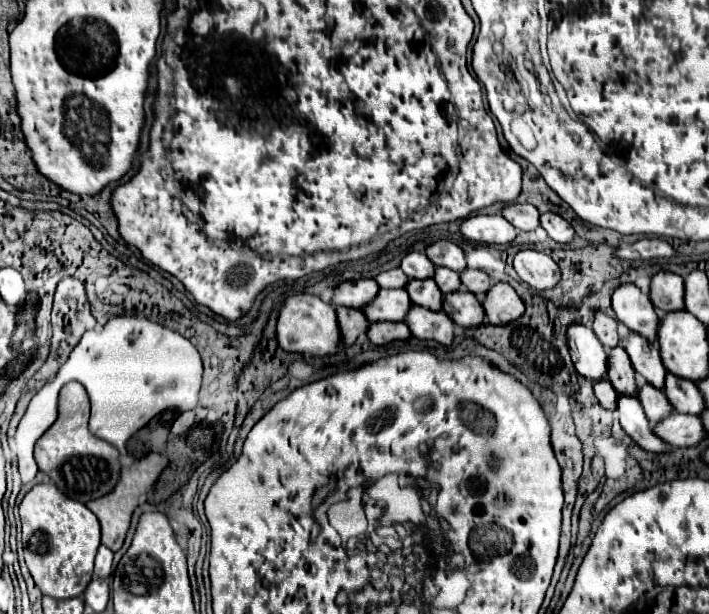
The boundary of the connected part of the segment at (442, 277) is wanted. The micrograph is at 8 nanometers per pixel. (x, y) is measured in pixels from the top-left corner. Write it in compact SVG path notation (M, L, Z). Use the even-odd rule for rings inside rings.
M437 267L433 279L435 279L435 283L439 285L439 289L441 289L443 293L453 293L453 291L461 289L461 277L459 277L459 273L455 273L455 271L451 271L451 269Z

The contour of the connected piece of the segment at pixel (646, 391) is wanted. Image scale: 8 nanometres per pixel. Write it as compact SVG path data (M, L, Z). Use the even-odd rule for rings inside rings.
M645 383L641 389L639 389L639 395L637 399L641 401L645 413L647 413L647 419L651 423L657 423L657 421L663 421L665 417L669 417L669 413L673 413L673 405L669 403L669 399L665 397L665 393L661 389L655 389L653 385Z

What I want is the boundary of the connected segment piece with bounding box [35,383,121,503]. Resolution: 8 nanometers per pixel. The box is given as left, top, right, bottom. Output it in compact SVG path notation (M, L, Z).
M67 383L61 393L59 393L59 417L57 421L45 431L45 435L35 443L35 461L39 465L39 469L43 473L49 475L49 479L67 495L73 497L75 501L81 503L89 503L93 499L99 499L107 493L113 491L113 487L117 485L117 469L121 473L121 463L117 467L117 449L109 443L105 443L103 439L97 439L89 429L87 429L87 421L89 421L89 397L87 391L81 383Z

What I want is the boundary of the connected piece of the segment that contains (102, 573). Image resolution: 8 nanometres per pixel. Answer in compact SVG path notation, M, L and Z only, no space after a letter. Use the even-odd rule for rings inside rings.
M101 545L95 559L95 575L101 579L107 579L111 575L111 561L113 561L113 551Z

